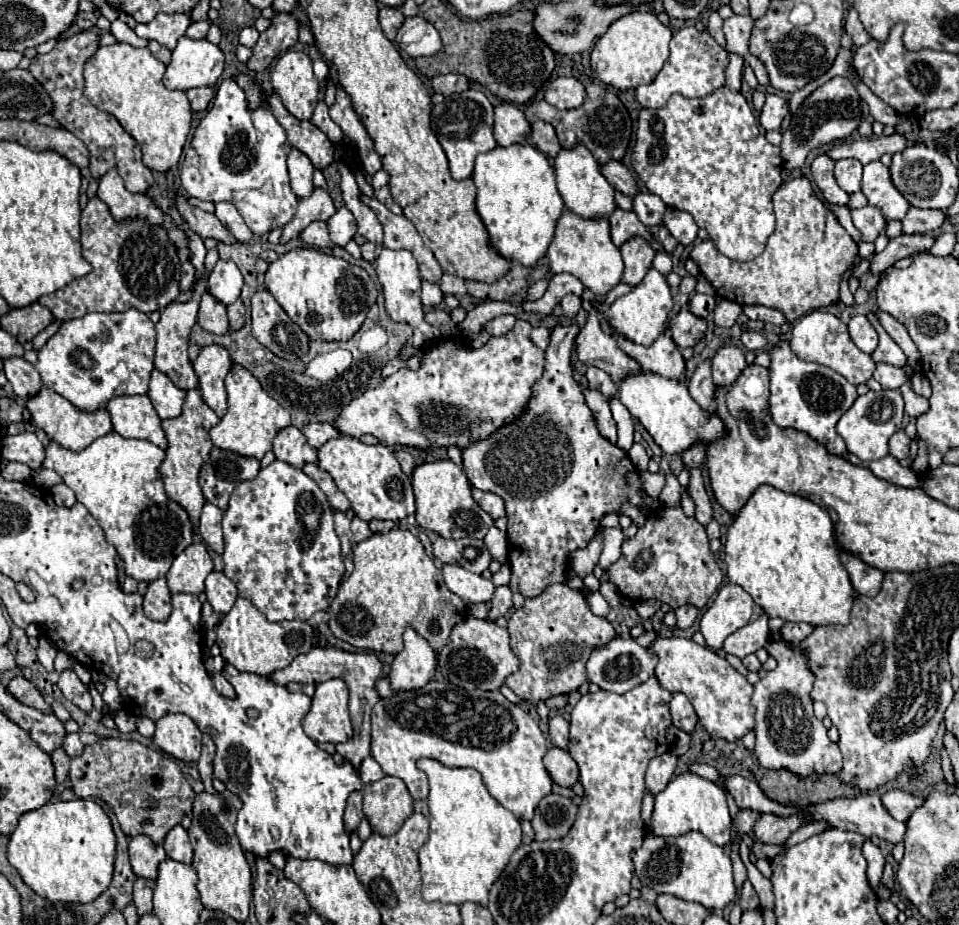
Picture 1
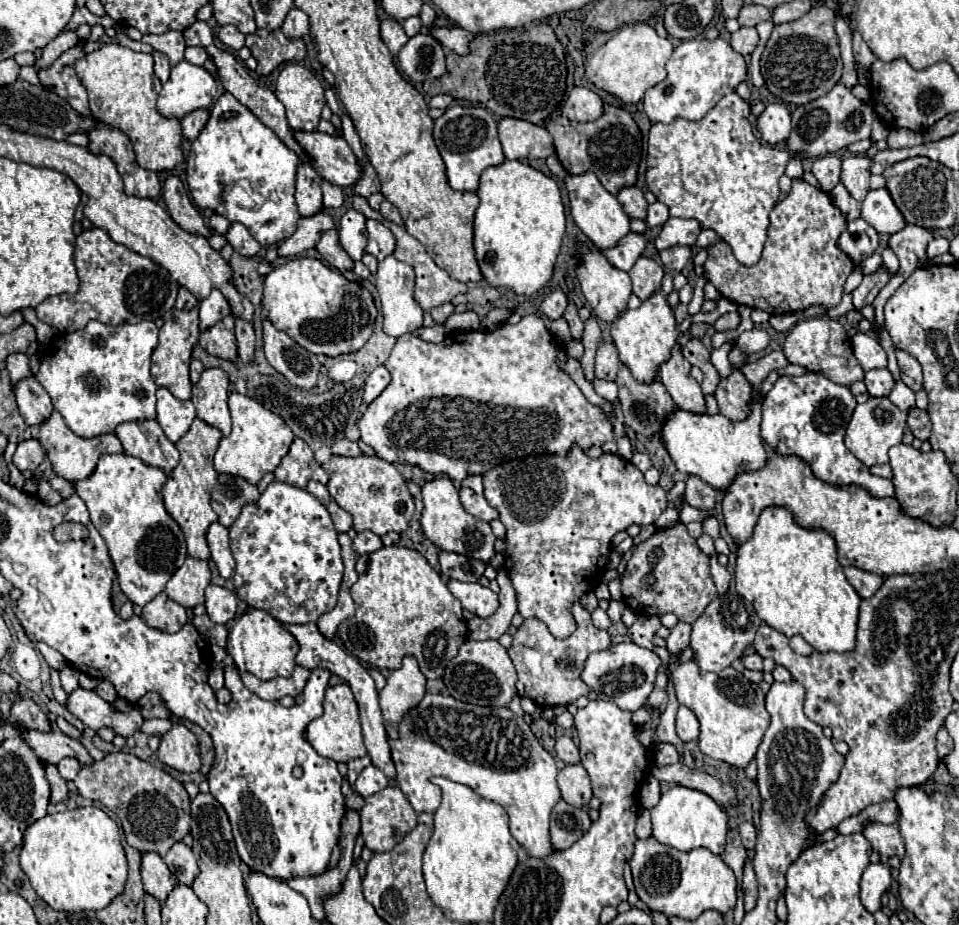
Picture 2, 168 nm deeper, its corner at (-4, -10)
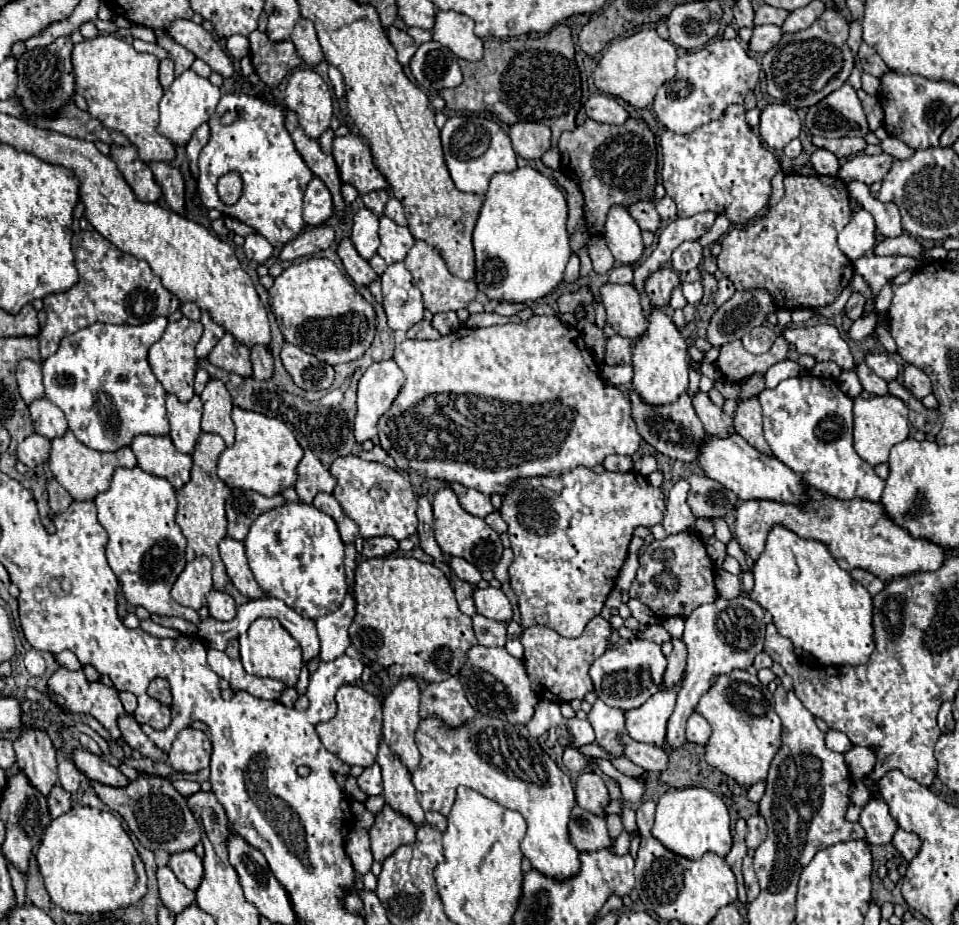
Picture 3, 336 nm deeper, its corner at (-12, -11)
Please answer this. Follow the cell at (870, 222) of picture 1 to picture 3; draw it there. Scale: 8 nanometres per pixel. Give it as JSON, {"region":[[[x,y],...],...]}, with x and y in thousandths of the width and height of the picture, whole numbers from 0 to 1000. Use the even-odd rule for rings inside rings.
{"region":[[[896,226],[889,230],[887,239],[875,252],[875,269],[883,280],[894,282],[900,274],[910,271],[912,267],[912,239],[906,228]]]}

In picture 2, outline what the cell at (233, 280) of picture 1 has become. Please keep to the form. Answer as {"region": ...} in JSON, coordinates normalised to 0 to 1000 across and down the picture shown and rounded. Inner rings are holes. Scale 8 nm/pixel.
{"region":[[[222,311],[220,318],[208,329],[208,346],[210,346],[208,352],[210,352],[210,357],[214,357],[239,339],[241,339],[239,324],[235,322],[235,318],[228,311]]]}

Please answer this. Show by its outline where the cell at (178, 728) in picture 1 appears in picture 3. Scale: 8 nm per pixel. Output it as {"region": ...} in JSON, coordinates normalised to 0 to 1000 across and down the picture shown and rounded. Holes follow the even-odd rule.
{"region":[[[195,786],[187,790],[174,821],[182,834],[205,836],[216,831],[220,821],[220,801],[212,790]]]}

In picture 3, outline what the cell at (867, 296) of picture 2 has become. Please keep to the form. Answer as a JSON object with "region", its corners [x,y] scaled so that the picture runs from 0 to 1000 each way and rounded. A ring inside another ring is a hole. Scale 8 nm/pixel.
{"region":[[[887,317],[885,325],[883,325],[883,330],[881,330],[881,341],[883,341],[887,347],[896,345],[898,338],[900,338],[900,330],[902,330],[900,319],[896,319],[896,317]]]}

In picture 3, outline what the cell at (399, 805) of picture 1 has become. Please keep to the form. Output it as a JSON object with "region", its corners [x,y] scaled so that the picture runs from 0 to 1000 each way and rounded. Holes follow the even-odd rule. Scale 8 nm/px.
{"region":[[[401,870],[399,877],[391,881],[391,890],[385,896],[389,929],[399,933],[418,914],[433,909],[433,898],[435,894],[424,883]]]}

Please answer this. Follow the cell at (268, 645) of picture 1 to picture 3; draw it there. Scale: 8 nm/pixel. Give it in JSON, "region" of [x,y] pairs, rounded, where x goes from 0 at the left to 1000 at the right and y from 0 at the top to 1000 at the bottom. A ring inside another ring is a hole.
{"region":[[[270,667],[262,674],[258,684],[249,689],[249,699],[251,699],[251,717],[260,730],[266,732],[281,732],[295,736],[299,743],[308,743],[314,721],[316,721],[316,708],[312,695],[295,680],[295,676],[289,669],[276,669]]]}

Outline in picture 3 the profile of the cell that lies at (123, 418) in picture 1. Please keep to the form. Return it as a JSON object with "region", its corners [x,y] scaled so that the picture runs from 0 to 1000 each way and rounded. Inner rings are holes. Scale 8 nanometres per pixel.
{"region":[[[141,472],[137,481],[145,505],[151,511],[174,518],[180,529],[189,529],[197,520],[199,494],[182,485],[178,472]]]}

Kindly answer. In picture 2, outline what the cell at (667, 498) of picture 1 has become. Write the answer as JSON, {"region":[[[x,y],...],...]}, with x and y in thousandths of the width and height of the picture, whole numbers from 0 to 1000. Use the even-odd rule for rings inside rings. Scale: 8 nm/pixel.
{"region":[[[710,545],[706,551],[708,551],[708,562],[710,562],[712,566],[718,566],[718,564],[731,564],[731,562],[739,556],[739,554],[721,549],[718,545]]]}

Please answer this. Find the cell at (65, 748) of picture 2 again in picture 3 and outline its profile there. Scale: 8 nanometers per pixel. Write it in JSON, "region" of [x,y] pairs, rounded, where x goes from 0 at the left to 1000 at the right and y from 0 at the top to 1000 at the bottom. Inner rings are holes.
{"region":[[[91,810],[78,812],[78,827],[82,834],[87,834],[95,844],[116,849],[116,851],[132,851],[135,842],[118,827],[114,827],[109,821],[93,814]]]}

